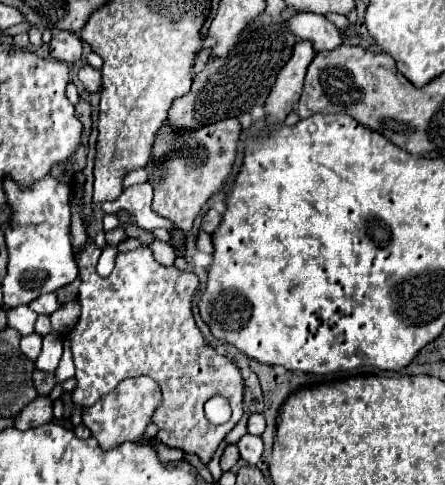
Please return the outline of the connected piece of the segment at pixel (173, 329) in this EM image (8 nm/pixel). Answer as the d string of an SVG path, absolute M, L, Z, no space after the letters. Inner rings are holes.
M87 240L77 254L81 314L67 334L77 368L73 402L91 406L121 380L149 376L157 380L163 394L163 402L151 418L159 426L155 440L169 448L193 452L203 464L209 464L217 446L243 414L243 378L233 360L207 346L195 324L191 300L199 286L197 276L191 270L155 262L151 250L139 246L133 252L117 254L113 272L101 278L95 270L99 256L101 248L93 240ZM213 396L225 396L233 408L229 422L219 426L211 424L203 412L203 404Z

